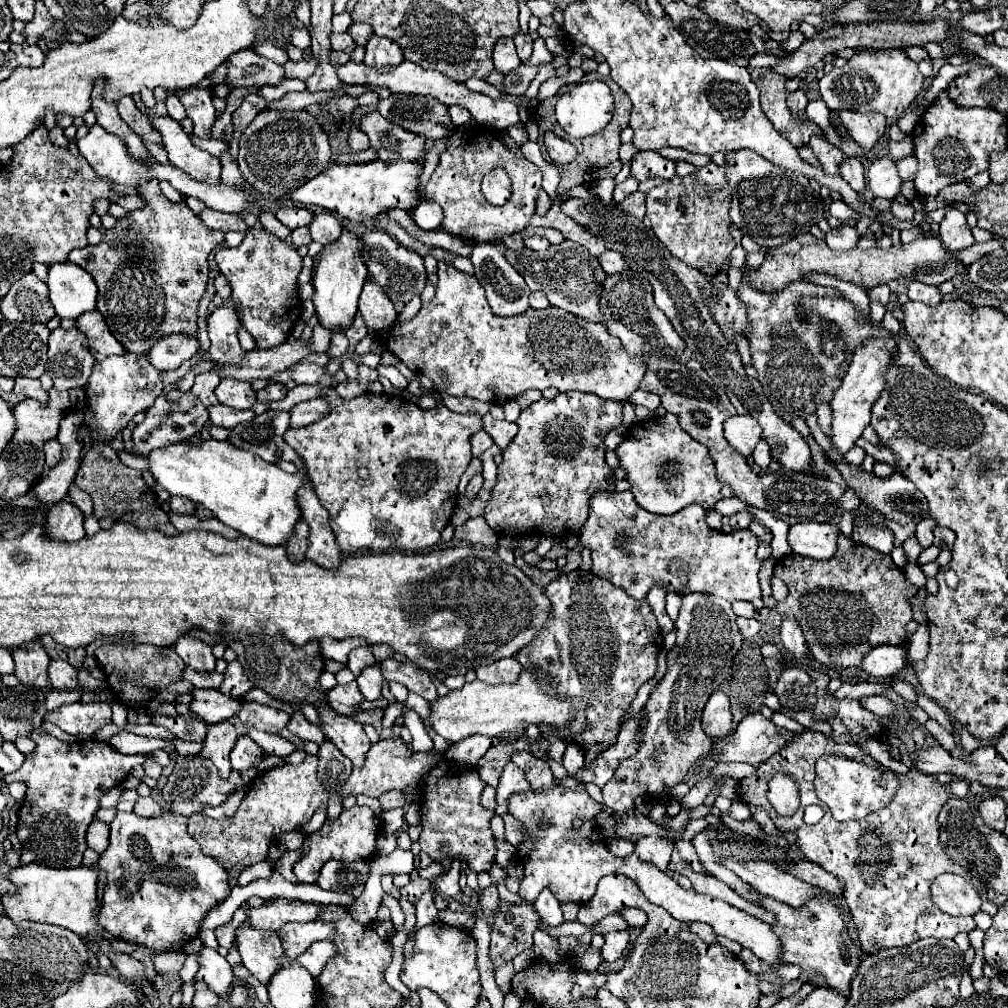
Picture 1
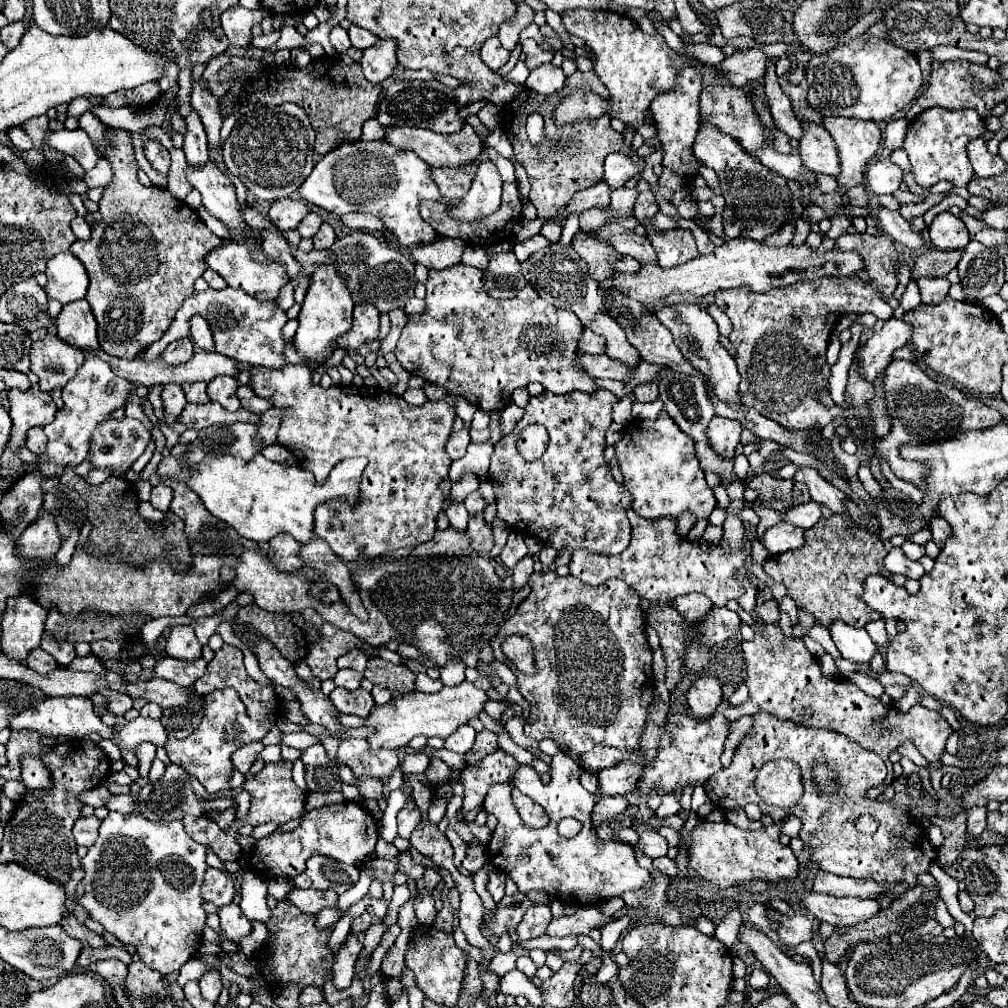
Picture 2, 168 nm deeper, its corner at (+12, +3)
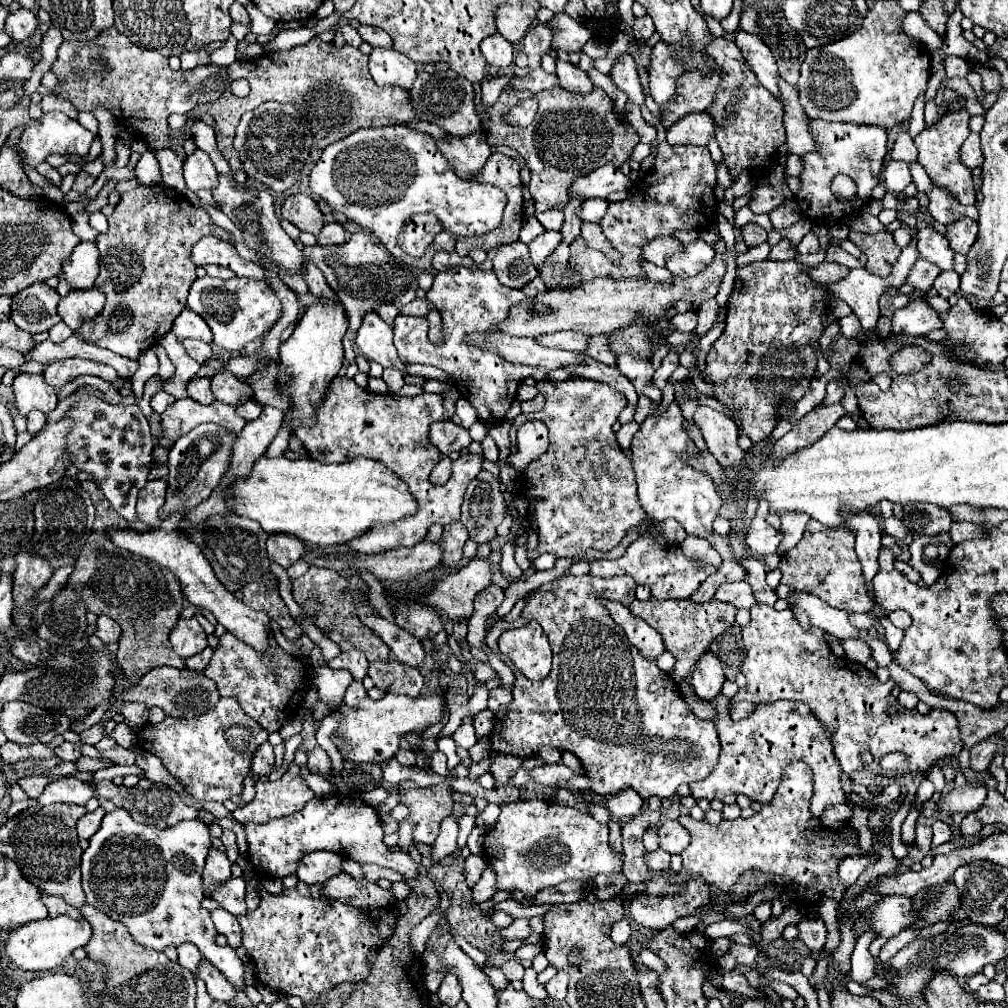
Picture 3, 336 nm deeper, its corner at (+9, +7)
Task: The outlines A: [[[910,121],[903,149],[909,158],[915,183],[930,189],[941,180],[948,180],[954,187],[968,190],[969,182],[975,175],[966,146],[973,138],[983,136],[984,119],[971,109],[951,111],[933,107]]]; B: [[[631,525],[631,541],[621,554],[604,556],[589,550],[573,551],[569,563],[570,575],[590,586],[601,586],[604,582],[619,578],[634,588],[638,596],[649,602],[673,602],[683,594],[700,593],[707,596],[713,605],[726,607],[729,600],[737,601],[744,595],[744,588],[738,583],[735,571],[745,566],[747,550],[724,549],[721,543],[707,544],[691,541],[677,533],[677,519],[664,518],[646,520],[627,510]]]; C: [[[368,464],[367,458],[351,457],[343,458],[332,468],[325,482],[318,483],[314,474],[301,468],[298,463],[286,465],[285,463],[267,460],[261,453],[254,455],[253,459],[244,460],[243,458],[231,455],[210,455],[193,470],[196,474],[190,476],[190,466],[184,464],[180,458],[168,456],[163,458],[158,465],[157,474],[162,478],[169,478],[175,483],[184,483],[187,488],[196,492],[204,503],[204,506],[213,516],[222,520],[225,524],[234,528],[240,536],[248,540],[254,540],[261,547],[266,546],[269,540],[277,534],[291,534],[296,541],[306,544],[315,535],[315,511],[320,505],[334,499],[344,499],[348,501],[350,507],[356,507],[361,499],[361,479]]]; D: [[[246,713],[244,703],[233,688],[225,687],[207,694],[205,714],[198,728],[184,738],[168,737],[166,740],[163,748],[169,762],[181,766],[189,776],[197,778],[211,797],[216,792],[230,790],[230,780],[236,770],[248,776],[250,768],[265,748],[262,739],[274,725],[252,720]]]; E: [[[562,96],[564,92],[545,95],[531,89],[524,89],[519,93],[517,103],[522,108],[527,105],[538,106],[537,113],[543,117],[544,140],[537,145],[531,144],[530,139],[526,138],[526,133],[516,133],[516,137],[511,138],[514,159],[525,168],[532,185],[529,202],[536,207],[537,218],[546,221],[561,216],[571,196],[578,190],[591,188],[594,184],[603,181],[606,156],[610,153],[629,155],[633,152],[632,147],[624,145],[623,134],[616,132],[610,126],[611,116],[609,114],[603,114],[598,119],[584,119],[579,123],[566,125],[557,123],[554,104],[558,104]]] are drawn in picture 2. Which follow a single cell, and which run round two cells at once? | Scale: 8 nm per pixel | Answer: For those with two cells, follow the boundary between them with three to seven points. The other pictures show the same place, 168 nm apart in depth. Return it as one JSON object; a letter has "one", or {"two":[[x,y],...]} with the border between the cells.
{"A":"one","B":"one","C":"one","D":{"two":[[260,741],[254,740],[246,743],[232,755],[232,762],[236,769]]},"E":"one"}

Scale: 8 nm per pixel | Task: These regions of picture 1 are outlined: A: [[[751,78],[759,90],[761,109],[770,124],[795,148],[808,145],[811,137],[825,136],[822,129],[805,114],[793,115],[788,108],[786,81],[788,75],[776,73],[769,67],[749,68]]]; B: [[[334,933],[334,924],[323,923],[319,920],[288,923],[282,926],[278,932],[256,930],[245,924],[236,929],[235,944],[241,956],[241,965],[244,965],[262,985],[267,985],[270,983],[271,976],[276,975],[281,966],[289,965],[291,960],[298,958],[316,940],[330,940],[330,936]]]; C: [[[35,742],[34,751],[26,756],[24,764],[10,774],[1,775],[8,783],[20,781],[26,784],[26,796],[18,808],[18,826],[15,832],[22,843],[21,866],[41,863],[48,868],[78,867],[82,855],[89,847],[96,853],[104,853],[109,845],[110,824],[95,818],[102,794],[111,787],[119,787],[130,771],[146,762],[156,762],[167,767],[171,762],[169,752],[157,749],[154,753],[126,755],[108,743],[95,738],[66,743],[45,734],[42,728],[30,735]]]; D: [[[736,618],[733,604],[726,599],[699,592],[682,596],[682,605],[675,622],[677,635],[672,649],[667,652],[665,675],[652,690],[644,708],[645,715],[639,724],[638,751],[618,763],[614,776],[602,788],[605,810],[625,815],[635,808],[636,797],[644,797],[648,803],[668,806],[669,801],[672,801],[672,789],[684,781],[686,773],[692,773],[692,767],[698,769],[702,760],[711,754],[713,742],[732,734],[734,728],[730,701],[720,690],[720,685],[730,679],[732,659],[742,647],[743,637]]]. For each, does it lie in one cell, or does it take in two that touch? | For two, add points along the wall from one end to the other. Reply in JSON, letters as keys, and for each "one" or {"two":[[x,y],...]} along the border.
{"A":"one","B":{"two":[[277,932],[281,940],[283,952],[290,960]]},"C":{"two":[[95,818],[85,830],[85,840],[88,846]]},"D":{"two":[[719,690],[717,689],[707,699],[700,718],[701,728],[712,742]]}}

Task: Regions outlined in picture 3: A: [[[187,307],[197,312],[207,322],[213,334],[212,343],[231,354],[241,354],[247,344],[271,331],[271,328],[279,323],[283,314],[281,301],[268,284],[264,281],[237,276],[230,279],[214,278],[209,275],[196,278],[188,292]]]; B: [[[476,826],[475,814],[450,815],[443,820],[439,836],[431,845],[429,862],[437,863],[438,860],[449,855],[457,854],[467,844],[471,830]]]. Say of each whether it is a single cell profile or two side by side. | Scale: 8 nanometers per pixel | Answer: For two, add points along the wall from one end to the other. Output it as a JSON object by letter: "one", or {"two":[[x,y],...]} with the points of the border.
{"A":"one","B":{"two":[[460,815],[456,820],[457,834],[455,844],[458,851]]}}

